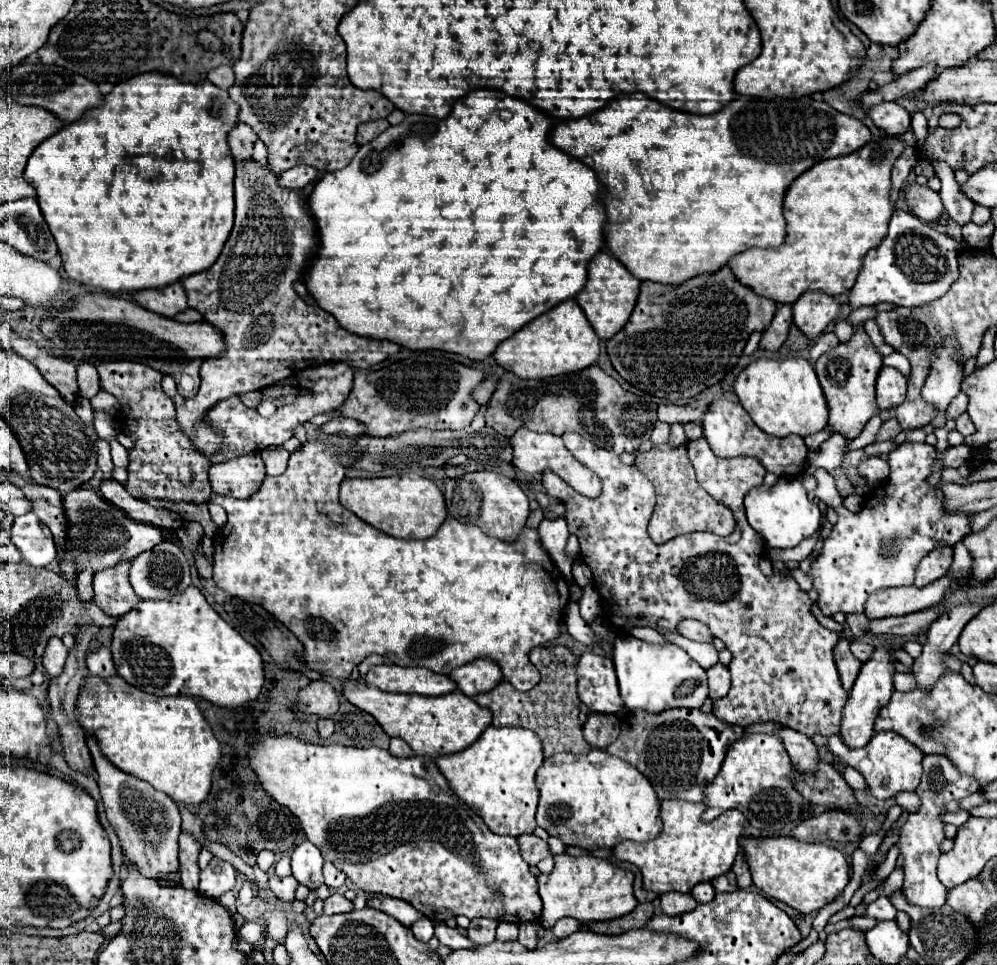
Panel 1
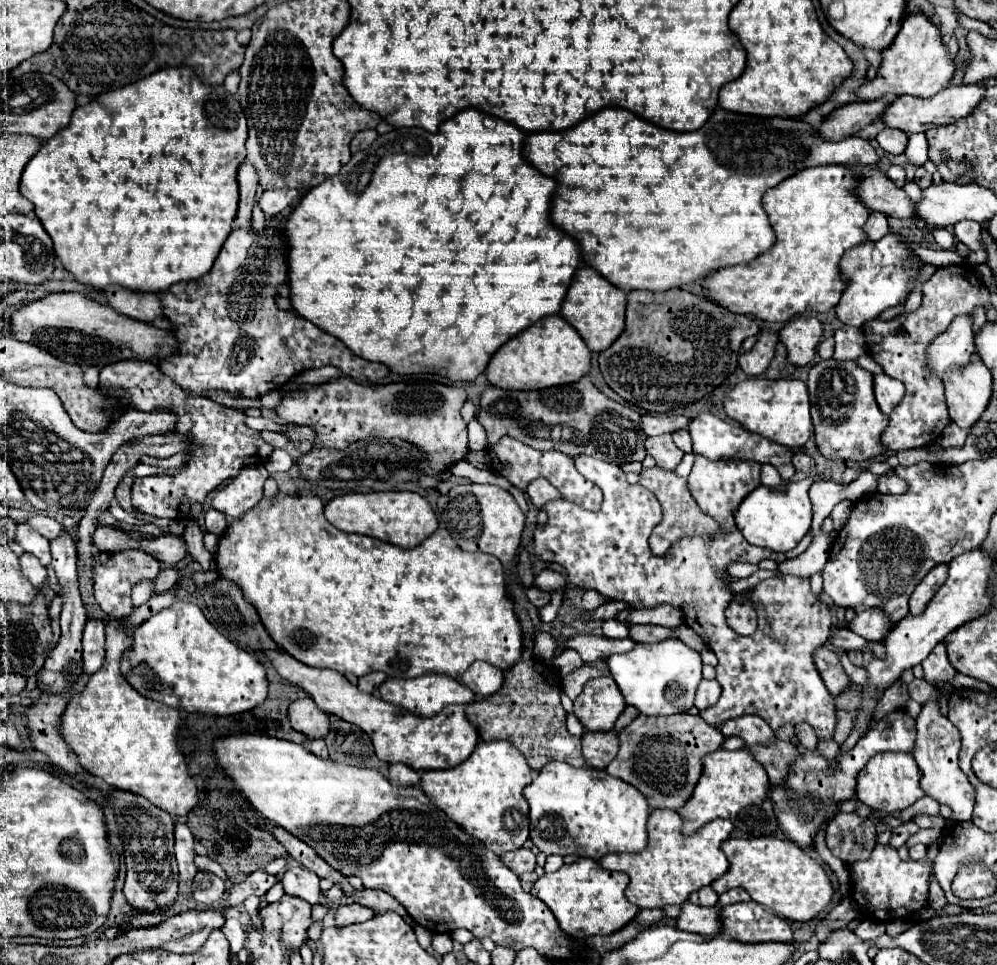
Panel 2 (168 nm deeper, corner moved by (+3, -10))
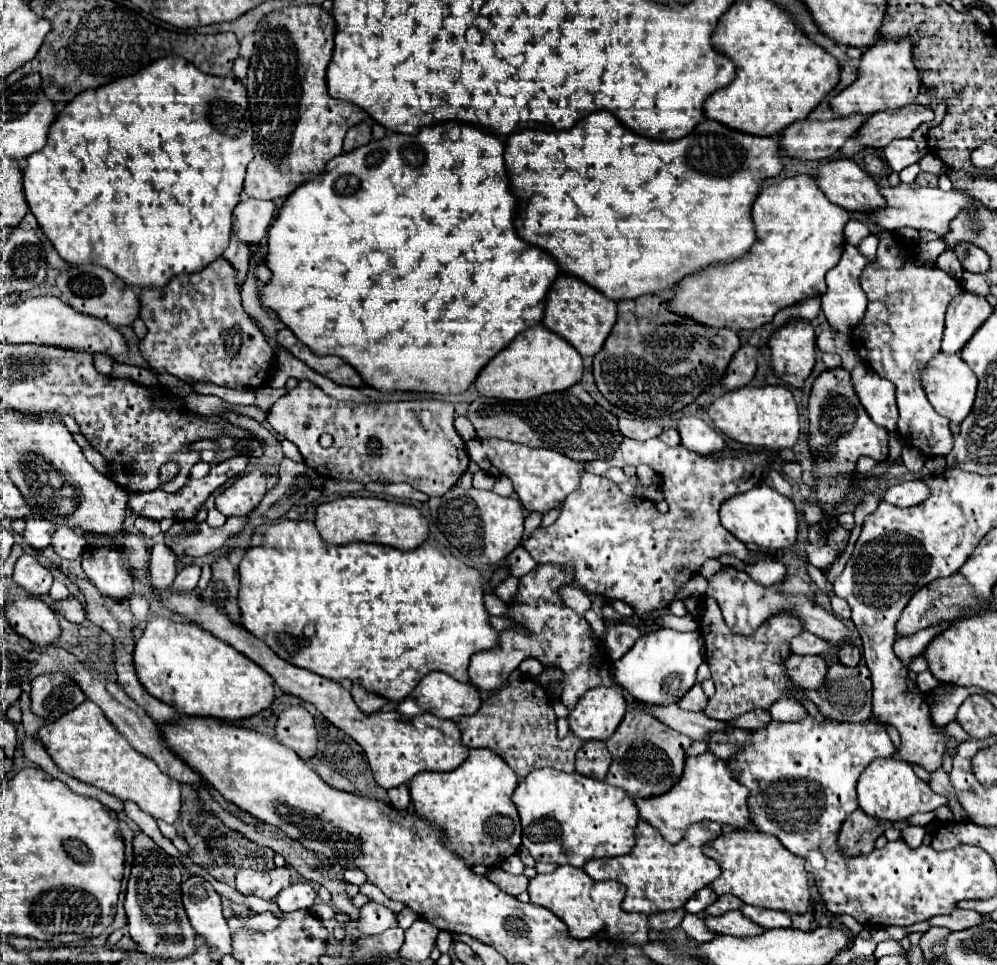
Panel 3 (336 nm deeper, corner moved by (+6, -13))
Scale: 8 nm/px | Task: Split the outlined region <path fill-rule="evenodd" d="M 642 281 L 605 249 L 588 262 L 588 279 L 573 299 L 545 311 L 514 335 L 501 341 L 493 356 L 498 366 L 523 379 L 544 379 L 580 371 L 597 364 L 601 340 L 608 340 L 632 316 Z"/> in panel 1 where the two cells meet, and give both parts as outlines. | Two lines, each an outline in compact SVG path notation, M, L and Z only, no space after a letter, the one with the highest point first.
M607 249L599 251L597 255L588 262L588 279L585 282L584 288L579 290L575 296L575 300L582 311L584 311L584 314L586 314L586 318L588 318L590 325L592 325L600 340L607 341L626 325L628 319L630 319L634 312L636 302L638 302L641 283L642 281L633 277L632 273L629 273L628 268L622 265L620 260L615 259L614 255L610 254Z
M575 298L566 299L545 311L514 335L501 341L493 356L498 366L523 379L544 379L580 371L597 364L601 340Z

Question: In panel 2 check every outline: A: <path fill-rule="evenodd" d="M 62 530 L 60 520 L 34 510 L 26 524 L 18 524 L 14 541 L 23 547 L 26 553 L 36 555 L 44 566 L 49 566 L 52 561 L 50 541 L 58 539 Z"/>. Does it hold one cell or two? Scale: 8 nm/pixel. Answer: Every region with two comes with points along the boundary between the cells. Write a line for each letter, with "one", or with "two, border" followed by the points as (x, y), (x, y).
A: two, border (26, 524), (32, 526), (49, 541)

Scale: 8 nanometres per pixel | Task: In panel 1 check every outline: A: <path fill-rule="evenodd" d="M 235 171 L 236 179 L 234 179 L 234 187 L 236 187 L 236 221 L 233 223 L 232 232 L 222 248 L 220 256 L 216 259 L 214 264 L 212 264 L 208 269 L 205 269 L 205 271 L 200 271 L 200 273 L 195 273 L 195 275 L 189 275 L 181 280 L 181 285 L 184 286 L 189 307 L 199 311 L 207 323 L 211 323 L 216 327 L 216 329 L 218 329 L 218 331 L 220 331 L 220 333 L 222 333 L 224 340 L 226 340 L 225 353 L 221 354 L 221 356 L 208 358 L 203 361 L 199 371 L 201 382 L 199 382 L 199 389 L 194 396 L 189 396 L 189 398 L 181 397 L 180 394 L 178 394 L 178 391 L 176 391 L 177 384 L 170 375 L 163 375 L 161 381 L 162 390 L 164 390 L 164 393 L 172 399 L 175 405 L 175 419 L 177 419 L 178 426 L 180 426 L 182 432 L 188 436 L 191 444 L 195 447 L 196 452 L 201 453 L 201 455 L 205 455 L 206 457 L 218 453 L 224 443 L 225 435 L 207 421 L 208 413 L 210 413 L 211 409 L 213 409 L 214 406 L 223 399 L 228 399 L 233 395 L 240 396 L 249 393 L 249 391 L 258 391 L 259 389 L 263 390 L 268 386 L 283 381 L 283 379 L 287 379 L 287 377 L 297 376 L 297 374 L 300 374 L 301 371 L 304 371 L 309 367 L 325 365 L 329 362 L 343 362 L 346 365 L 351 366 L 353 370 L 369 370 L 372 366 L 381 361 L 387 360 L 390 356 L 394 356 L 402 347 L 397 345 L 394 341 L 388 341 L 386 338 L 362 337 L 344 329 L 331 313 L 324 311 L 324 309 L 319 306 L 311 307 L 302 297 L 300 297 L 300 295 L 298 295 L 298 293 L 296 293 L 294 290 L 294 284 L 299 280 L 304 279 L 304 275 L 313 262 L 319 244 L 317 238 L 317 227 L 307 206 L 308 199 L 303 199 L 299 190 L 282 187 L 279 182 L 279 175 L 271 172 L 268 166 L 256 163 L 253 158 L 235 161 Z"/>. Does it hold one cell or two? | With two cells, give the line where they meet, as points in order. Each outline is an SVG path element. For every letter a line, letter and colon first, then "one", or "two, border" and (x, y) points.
A: one

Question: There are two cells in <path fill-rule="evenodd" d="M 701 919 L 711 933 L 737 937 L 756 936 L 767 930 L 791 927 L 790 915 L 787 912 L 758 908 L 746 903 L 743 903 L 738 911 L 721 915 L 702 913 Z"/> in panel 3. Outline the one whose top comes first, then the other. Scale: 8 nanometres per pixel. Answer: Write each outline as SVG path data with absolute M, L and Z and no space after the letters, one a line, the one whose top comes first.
M743 903L740 912L742 912L743 917L751 920L754 925L761 926L765 931L791 927L790 915L787 912L758 908L757 906L750 906L746 903Z
M730 911L721 915L702 913L701 919L707 929L716 935L750 937L763 934L765 929L754 925L751 920L743 917L742 912Z

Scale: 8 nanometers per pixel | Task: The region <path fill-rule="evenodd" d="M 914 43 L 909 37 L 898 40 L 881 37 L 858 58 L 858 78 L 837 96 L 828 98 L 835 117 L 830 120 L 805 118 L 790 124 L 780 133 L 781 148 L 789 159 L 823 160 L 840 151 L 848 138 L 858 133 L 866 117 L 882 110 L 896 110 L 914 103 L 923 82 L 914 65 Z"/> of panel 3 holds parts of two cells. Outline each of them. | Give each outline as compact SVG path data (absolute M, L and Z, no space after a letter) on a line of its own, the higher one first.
M881 37L871 48L864 50L858 58L858 78L848 88L842 89L837 96L828 98L829 107L835 117L850 116L850 114L871 114L882 110L896 110L914 103L923 82L917 66L914 65L914 43L909 37L898 40Z
M850 114L850 116L834 117L826 121L805 118L805 120L790 124L790 126L783 130L783 133L780 133L781 148L789 159L830 159L833 154L840 151L848 138L855 137L865 121L866 116L864 114Z

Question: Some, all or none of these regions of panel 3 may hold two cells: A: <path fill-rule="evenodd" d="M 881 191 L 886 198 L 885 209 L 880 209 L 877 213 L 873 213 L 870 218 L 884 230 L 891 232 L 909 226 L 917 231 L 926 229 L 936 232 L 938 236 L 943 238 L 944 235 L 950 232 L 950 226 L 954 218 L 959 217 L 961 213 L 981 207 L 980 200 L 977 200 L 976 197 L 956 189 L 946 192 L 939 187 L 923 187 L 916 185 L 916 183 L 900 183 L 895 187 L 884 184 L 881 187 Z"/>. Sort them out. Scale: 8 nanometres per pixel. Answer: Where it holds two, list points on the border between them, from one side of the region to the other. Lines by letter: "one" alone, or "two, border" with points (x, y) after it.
A: one

